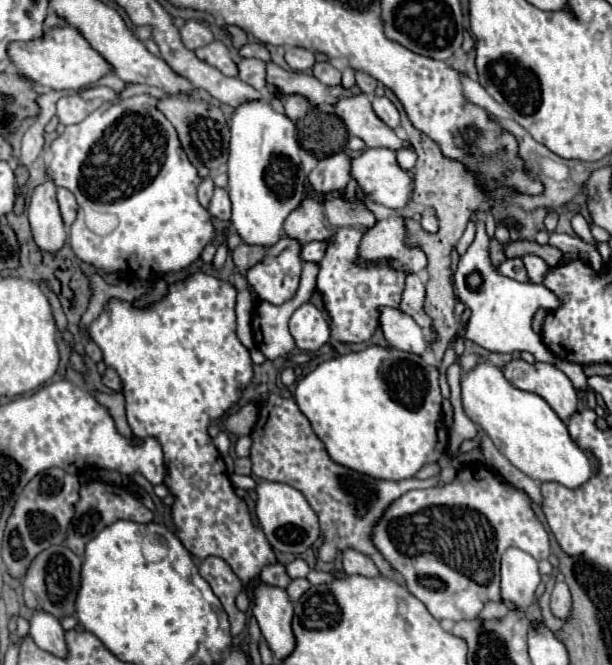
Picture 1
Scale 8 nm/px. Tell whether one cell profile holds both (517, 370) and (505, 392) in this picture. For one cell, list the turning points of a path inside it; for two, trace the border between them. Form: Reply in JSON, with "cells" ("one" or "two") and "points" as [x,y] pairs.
{"cells":"two","points":[[501,368],[504,378],[512,386],[524,392],[538,394],[566,422]]}

